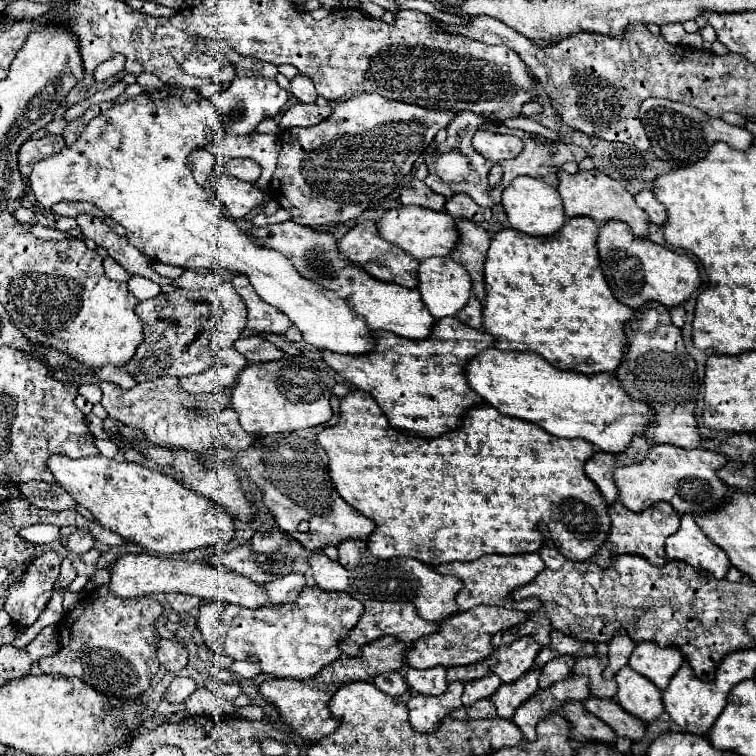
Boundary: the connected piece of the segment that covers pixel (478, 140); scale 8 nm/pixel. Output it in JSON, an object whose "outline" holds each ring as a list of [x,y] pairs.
{"outline":[[[479,130],[473,136],[473,148],[481,156],[493,162],[499,162],[505,158],[519,156],[523,150],[523,140],[517,136],[503,136],[503,134],[491,134],[491,132]]]}

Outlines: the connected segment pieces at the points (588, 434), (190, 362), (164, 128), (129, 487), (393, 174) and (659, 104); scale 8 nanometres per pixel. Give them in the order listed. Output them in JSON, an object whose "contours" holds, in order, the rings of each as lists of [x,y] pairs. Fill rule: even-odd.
{"contours":[[[[489,348],[467,366],[469,386],[505,416],[541,426],[557,438],[583,438],[609,454],[623,454],[635,436],[645,436],[653,424],[653,408],[635,402],[615,374],[579,374],[559,370],[533,352],[503,352]]],[[[175,288],[175,292],[159,294],[151,300],[139,302],[135,312],[145,322],[145,340],[139,344],[137,354],[125,368],[129,374],[137,378],[137,382],[155,380],[161,376],[181,378],[219,364],[219,360],[213,356],[209,348],[215,324],[223,316],[221,300],[213,290]]],[[[165,86],[157,92],[141,94],[125,104],[117,104],[105,114],[93,118],[71,148],[63,148],[59,154],[37,162],[29,176],[29,184],[37,202],[45,210],[63,200],[93,202],[109,218],[123,224],[127,228],[129,244],[139,248],[151,260],[181,266],[187,270],[223,268],[233,274],[245,274],[259,298],[281,310],[297,326],[303,340],[315,348],[355,356],[373,352],[377,346],[373,330],[369,330],[363,316],[359,316],[341,296],[303,278],[287,256],[277,250],[259,246],[233,220],[229,220],[221,210],[211,206],[207,202],[205,190],[193,190],[193,174],[187,168],[187,154],[191,150],[203,148],[205,142],[211,142],[211,138],[221,134],[223,130],[213,102],[209,102],[207,98],[199,98],[195,90]]],[[[53,456],[47,466],[53,472],[55,482],[61,484],[81,506],[91,510],[97,522],[119,536],[125,536],[129,542],[141,544],[157,554],[219,546],[231,542],[235,536],[233,518],[229,518],[229,512],[221,504],[199,496],[163,472],[103,456],[79,460]]],[[[359,94],[333,108],[333,114],[311,128],[293,128],[281,132],[281,152],[277,170],[269,182],[269,196],[291,212],[293,222],[301,226],[323,226],[329,222],[347,222],[361,216],[381,198],[389,196],[411,172],[415,160],[433,144],[435,134],[445,128],[455,114],[447,110],[425,110],[421,106],[387,100],[379,94]]],[[[647,98],[641,104],[641,122],[645,126],[645,132],[651,140],[651,148],[657,154],[657,158],[673,160],[675,168],[691,166],[703,160],[715,142],[725,142],[737,150],[747,150],[755,142],[755,136],[745,128],[731,126],[721,118],[707,118],[705,122],[705,114],[701,110],[663,98]]]]}

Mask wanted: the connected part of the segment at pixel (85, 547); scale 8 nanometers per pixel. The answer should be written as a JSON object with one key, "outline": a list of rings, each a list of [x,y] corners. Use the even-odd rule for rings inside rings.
{"outline":[[[77,530],[77,532],[73,532],[73,534],[67,538],[67,542],[63,544],[63,548],[65,548],[67,552],[71,552],[73,556],[77,556],[77,554],[83,554],[83,552],[89,552],[91,548],[95,548],[95,540],[93,540],[93,536],[91,536],[89,532]]]}

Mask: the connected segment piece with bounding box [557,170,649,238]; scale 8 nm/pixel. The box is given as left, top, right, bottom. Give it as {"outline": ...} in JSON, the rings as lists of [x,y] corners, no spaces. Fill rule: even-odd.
{"outline":[[[561,170],[559,174],[559,194],[565,204],[565,214],[569,218],[577,216],[587,216],[597,222],[609,222],[609,220],[621,220],[631,226],[631,230],[639,238],[647,238],[649,234],[649,216],[643,208],[637,206],[633,194],[629,194],[619,182],[611,180],[605,172],[601,170],[589,170],[589,172],[577,172],[577,174],[567,174]]]}

